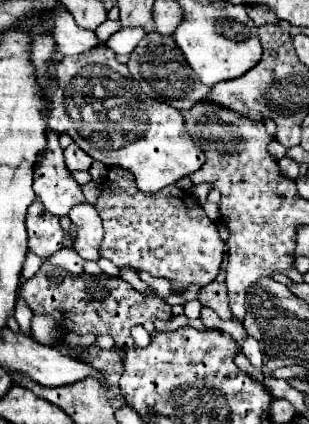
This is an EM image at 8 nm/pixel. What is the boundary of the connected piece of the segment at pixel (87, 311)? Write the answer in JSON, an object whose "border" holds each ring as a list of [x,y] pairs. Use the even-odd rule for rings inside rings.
{"border":[[[48,262],[42,264],[40,272],[22,282],[20,286],[20,298],[28,304],[28,308],[36,314],[36,316],[50,316],[58,328],[64,328],[62,332],[74,332],[74,334],[108,334],[114,338],[116,348],[118,350],[128,350],[134,346],[134,340],[130,336],[130,328],[136,324],[144,324],[146,320],[170,320],[172,318],[172,306],[152,294],[142,294],[138,290],[134,290],[128,282],[124,282],[122,278],[112,278],[106,274],[98,274],[98,276],[90,276],[90,274],[70,274],[64,272],[60,268],[48,266]],[[42,276],[48,278],[68,278],[68,282],[38,282]]]}

